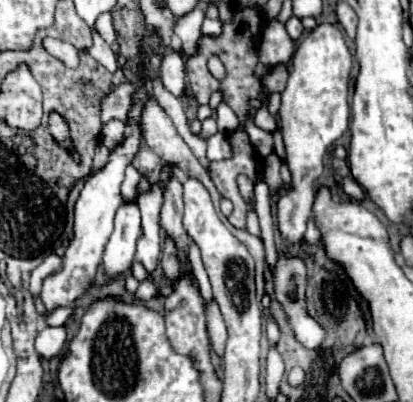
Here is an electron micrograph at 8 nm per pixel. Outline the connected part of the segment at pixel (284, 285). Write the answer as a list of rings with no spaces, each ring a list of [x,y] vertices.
[[[278,251],[278,261],[276,261],[276,267],[274,267],[274,299],[282,305],[296,341],[302,343],[306,349],[316,349],[326,339],[326,331],[308,313],[308,307],[306,307],[306,285],[308,285],[306,261],[300,259],[300,257],[288,257],[286,253]]]

